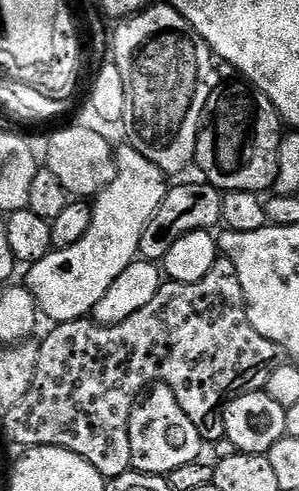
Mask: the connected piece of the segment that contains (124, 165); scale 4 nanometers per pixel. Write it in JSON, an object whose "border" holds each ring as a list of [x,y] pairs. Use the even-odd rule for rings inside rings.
{"border":[[[128,144],[116,154],[116,173],[112,181],[93,199],[92,225],[80,244],[72,248],[51,250],[44,260],[33,263],[24,279],[24,285],[34,297],[39,311],[51,318],[51,323],[74,322],[93,315],[104,292],[112,288],[116,276],[124,272],[139,257],[140,236],[148,228],[148,220],[156,216],[156,208],[164,200],[168,176],[152,160],[140,156]]]}

